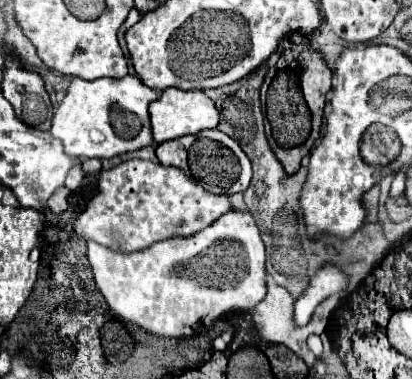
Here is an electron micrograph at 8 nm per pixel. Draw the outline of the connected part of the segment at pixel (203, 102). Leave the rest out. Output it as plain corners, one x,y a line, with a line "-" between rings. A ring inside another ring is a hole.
170,87
170,89
162,91
158,101
150,103
150,119
152,119
154,143
160,145
162,141
198,133
202,129
214,129
220,123
220,113
218,113
214,101
204,91
182,91
182,89

